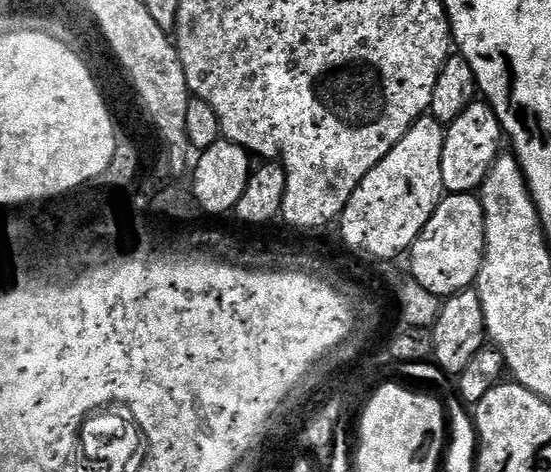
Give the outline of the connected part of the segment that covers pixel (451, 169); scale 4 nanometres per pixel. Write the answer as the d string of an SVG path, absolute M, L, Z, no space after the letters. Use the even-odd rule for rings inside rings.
M476 99L454 121L445 126L444 155L442 156L442 187L447 194L474 193L481 190L494 161L504 145L502 125L496 111L485 100Z

